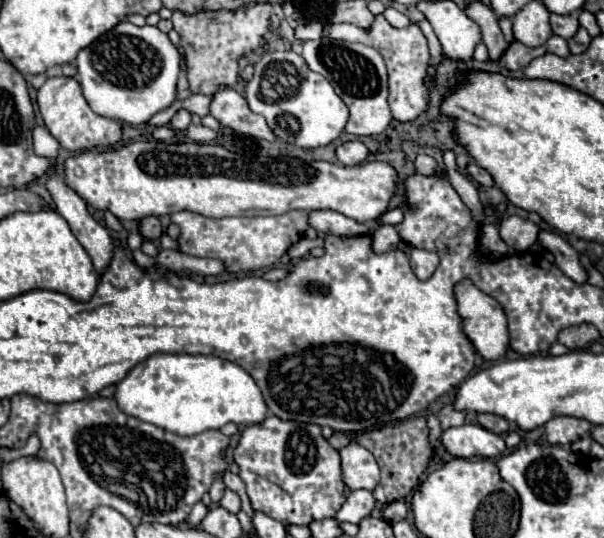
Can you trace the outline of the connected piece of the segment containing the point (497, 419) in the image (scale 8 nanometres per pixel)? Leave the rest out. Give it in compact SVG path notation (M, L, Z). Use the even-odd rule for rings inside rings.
M477 414L477 422L483 428L487 428L487 430L491 430L495 434L501 434L501 436L509 432L509 422L505 418L501 418L501 416L495 416L495 414Z

